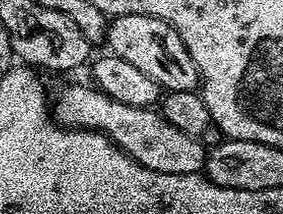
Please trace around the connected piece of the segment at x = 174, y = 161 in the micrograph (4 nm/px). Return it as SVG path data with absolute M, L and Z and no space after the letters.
M69 84L58 90L57 97L52 97L51 111L60 127L101 132L111 143L119 145L126 156L147 166L147 170L155 170L159 174L191 174L204 169L206 145L191 138L191 134L183 134L183 130L171 126L171 122L153 108L123 106L123 102L107 98L95 87Z

